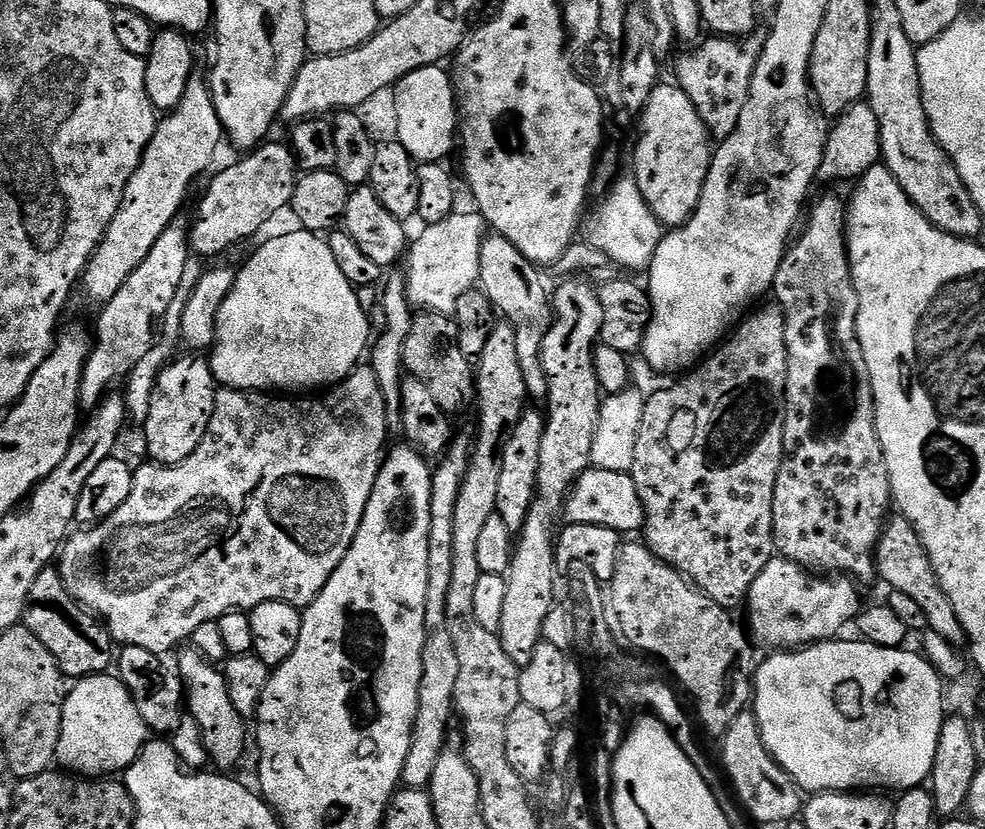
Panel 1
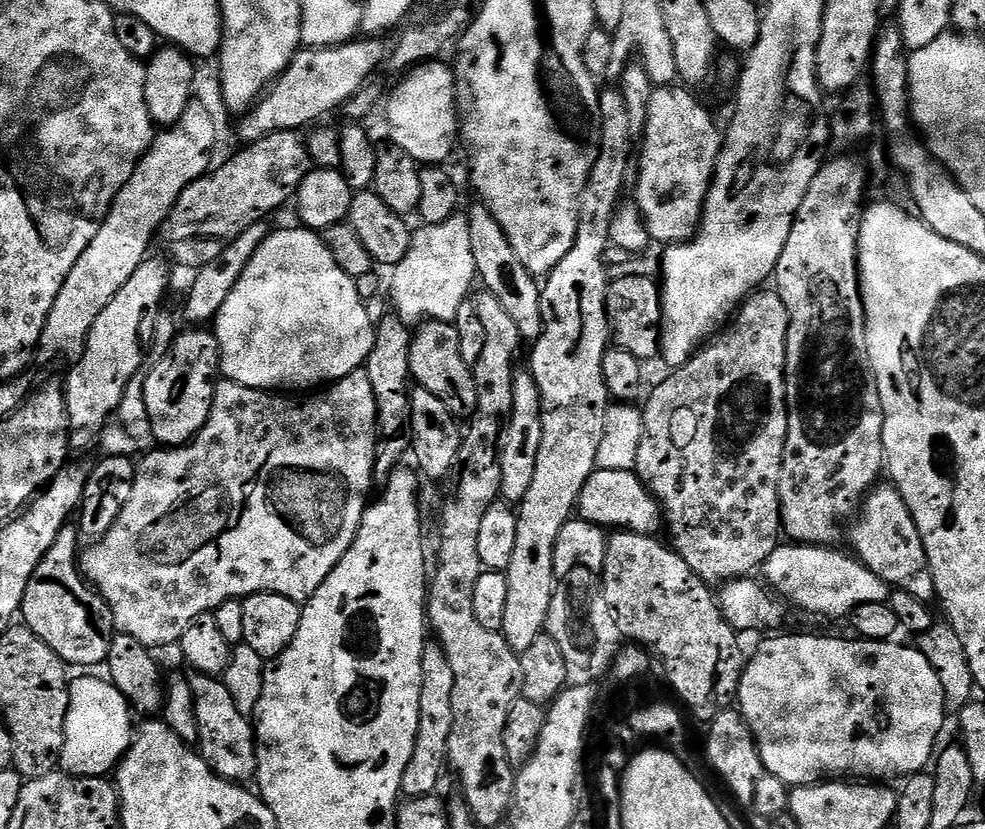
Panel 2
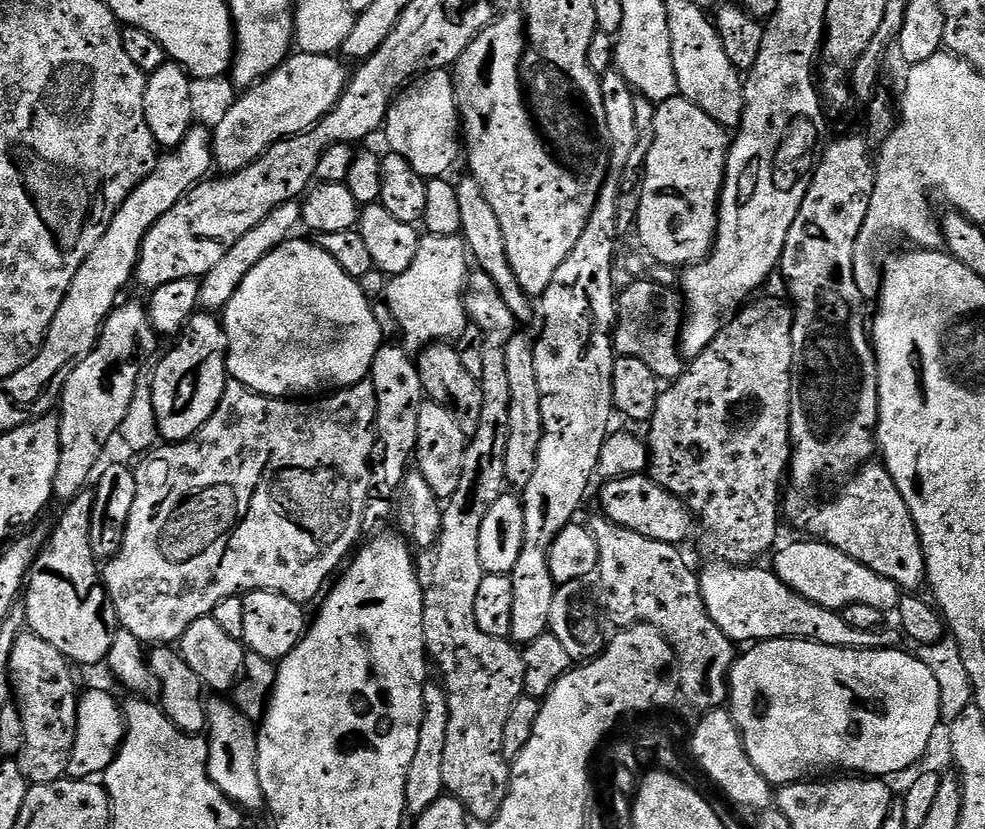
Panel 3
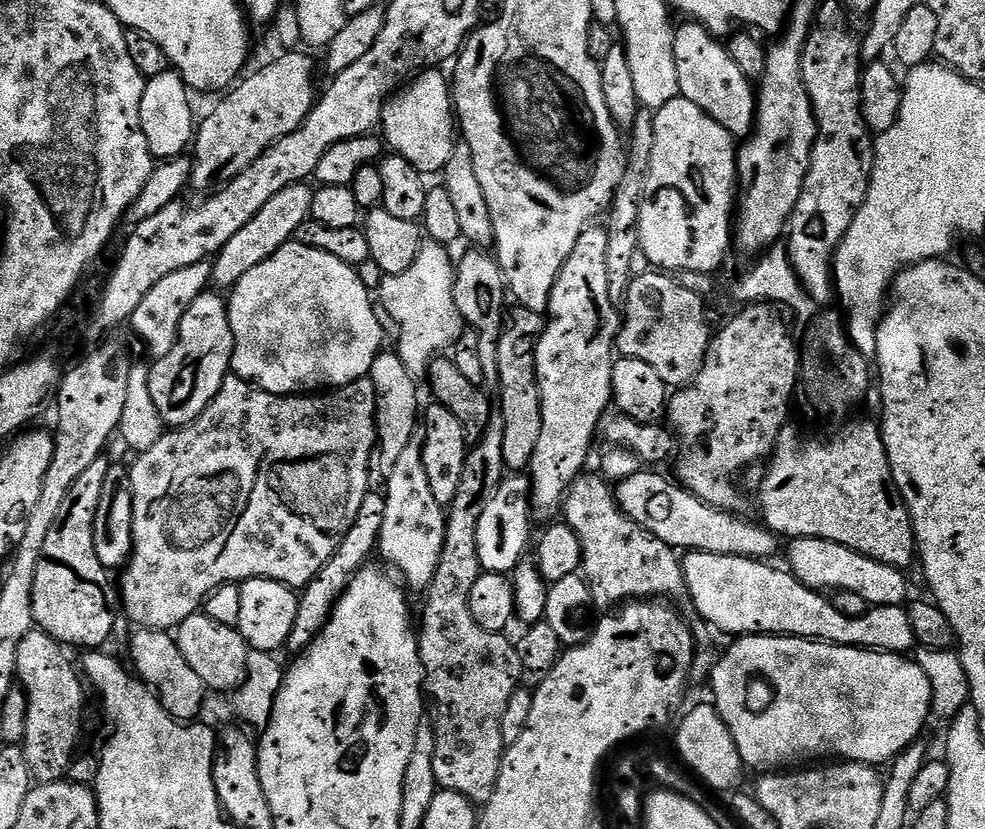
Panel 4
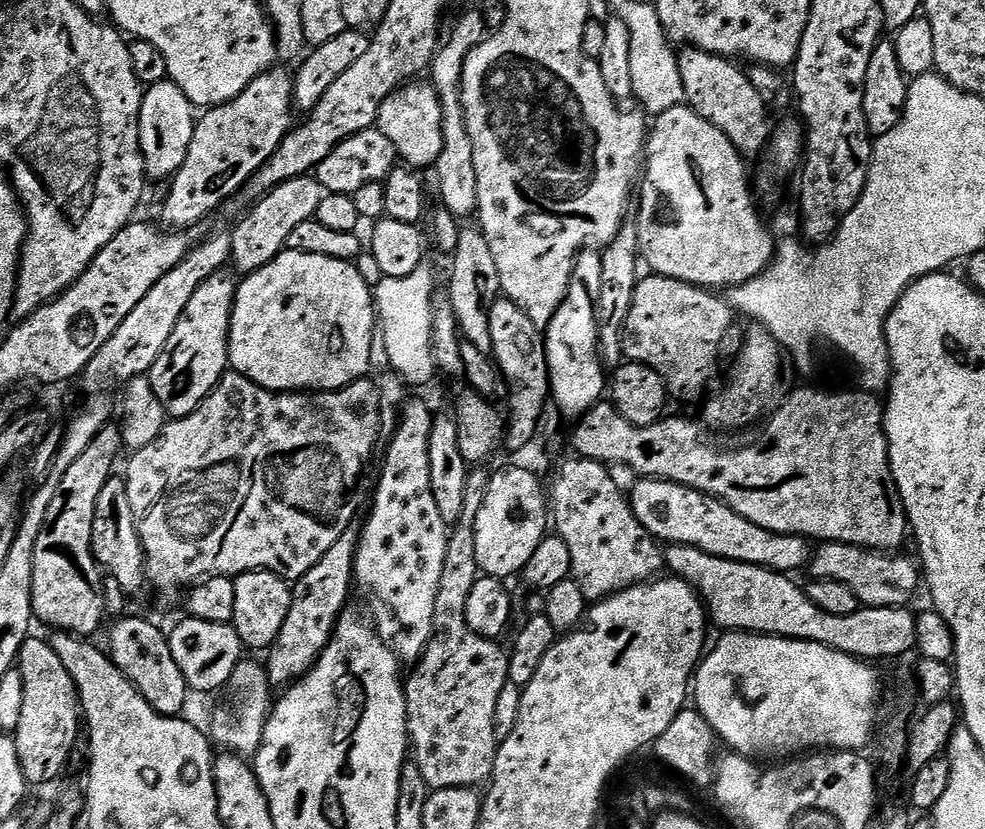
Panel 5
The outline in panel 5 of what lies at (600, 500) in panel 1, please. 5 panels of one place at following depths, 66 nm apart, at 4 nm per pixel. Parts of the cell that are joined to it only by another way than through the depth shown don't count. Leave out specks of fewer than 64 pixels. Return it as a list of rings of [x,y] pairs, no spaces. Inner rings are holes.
[[[637,479],[630,489],[630,503],[634,518],[638,518],[646,531],[665,545],[694,546],[711,556],[785,574],[796,574],[799,568],[807,569],[814,555],[813,545],[805,537],[766,530],[742,518],[742,514],[715,496],[707,496],[669,480]]]

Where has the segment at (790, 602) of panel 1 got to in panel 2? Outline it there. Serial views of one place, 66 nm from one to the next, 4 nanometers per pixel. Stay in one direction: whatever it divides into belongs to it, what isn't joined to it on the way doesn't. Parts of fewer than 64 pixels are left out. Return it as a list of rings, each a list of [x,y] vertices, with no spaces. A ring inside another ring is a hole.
[[[781,542],[776,545],[774,554],[766,558],[763,579],[767,587],[791,607],[793,604],[804,612],[829,616],[832,620],[839,616],[851,617],[852,612],[866,602],[885,603],[890,595],[888,584],[860,563],[855,555],[836,551],[840,550],[832,546]]]

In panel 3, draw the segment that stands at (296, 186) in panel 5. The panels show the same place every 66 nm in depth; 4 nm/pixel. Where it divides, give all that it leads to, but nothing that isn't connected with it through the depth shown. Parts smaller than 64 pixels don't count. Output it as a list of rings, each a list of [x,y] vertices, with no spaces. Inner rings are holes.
[[[299,199],[287,200],[282,206],[274,209],[269,216],[262,218],[262,222],[258,222],[258,226],[254,226],[254,230],[242,234],[242,238],[238,238],[238,242],[234,242],[234,246],[230,246],[226,258],[222,258],[222,262],[218,262],[218,266],[214,266],[214,270],[207,272],[199,281],[199,307],[204,310],[223,310],[230,302],[232,295],[238,290],[242,278],[246,278],[246,274],[250,274],[250,270],[254,270],[254,266],[258,266],[258,262],[262,262],[262,258],[266,258],[266,254],[270,254],[278,245],[289,239],[295,233],[292,231],[295,230],[296,224],[298,228],[301,220],[301,201]]]

